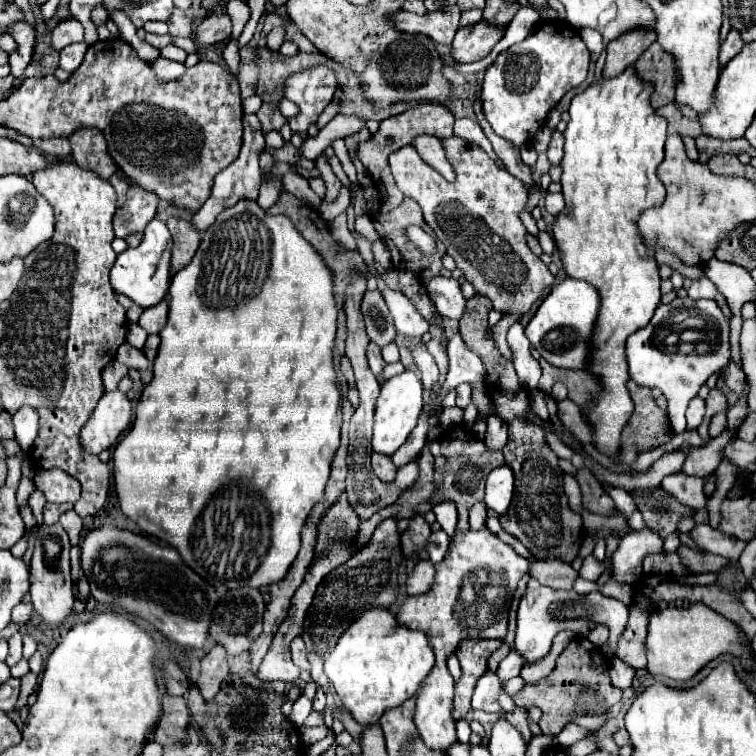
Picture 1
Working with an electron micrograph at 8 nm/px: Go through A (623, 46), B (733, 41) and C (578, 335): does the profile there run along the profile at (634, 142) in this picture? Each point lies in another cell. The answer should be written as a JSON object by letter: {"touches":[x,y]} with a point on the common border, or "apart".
{"A":{"touches":[617,75]},"B":"apart","C":{"touches":[596,315]}}

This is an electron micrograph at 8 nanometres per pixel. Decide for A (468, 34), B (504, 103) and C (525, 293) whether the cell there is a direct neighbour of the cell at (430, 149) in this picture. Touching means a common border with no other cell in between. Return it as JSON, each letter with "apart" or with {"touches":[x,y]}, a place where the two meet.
{"A":"apart","B":"apart","C":{"touches":[433,167]}}

